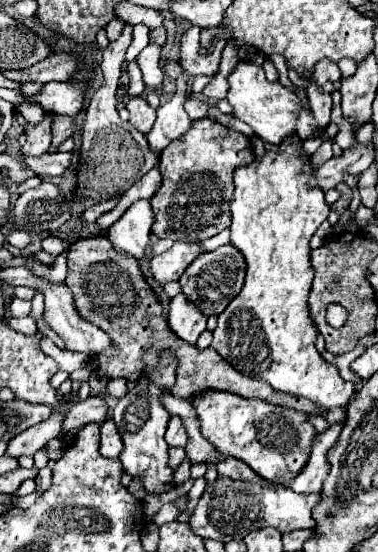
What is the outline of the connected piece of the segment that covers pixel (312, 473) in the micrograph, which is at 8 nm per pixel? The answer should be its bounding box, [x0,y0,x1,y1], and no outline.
[291,423,343,493]

